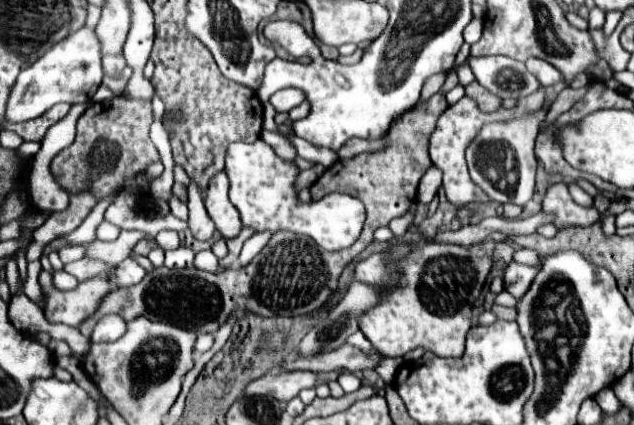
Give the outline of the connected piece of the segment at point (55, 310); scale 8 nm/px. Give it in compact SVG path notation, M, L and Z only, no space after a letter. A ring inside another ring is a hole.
M47 271L41 273L39 281L41 287L47 291L47 321L65 323L71 327L79 327L87 317L91 317L99 309L103 297L117 287L111 273L85 279L71 291L59 291L53 285L51 273Z

